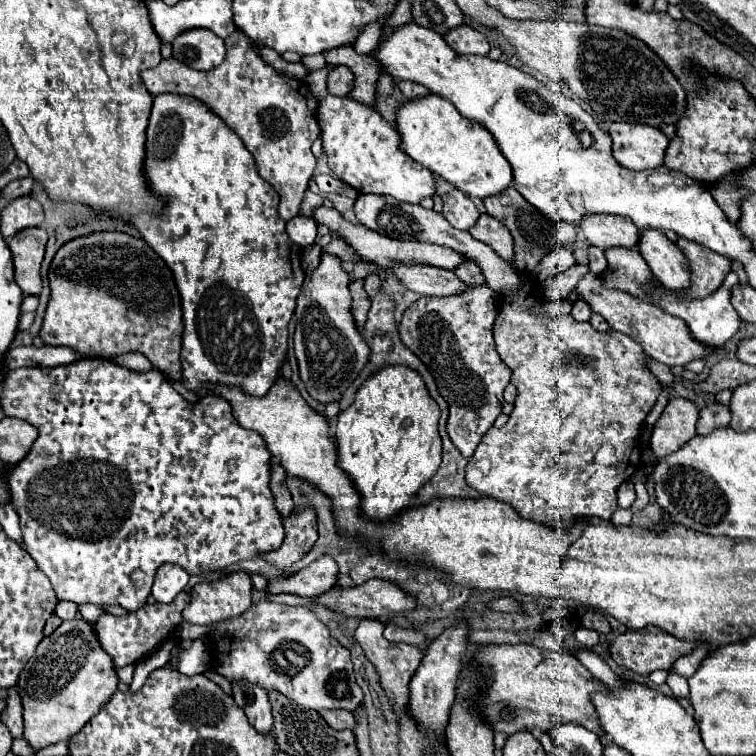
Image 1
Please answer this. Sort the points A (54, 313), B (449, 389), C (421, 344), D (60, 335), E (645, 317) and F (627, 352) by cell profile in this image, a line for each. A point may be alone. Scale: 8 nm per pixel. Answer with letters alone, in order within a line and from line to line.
A D
B C
E
F

